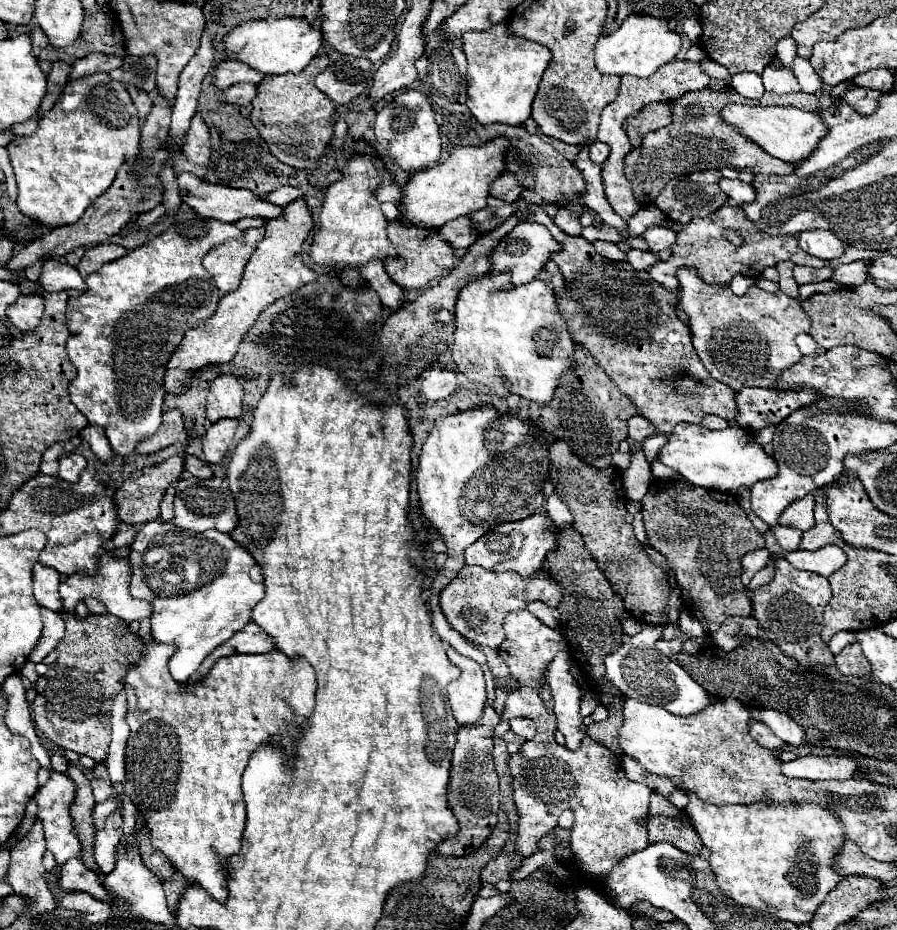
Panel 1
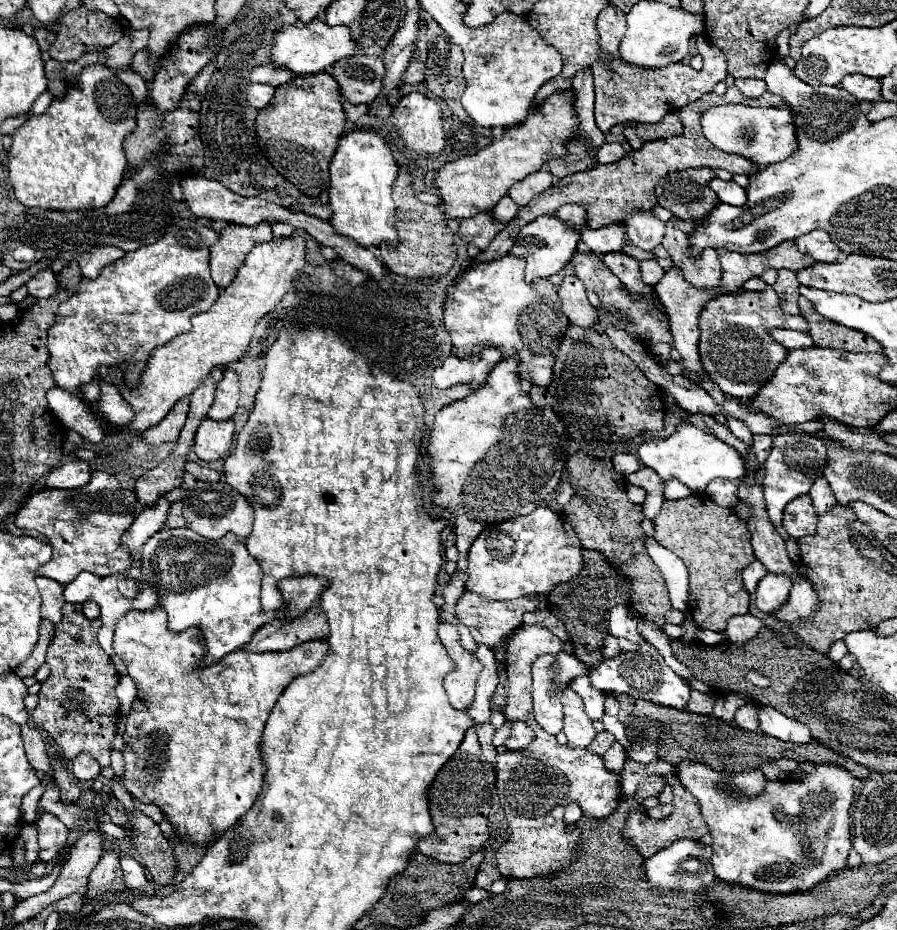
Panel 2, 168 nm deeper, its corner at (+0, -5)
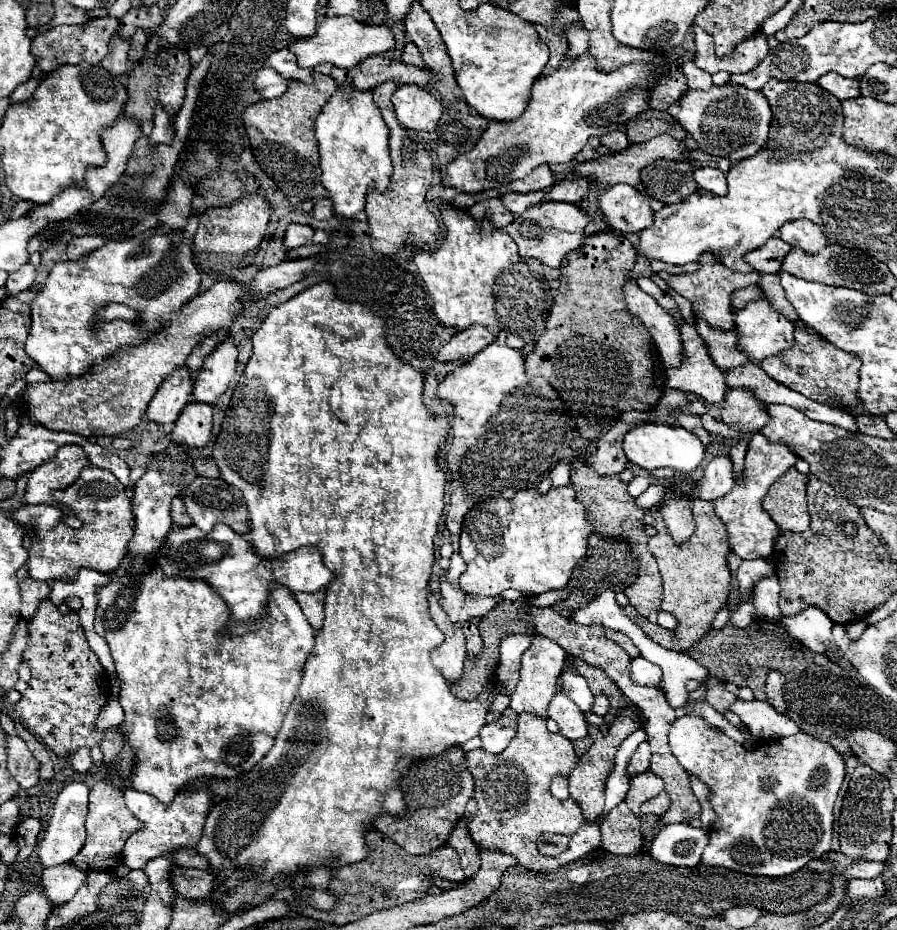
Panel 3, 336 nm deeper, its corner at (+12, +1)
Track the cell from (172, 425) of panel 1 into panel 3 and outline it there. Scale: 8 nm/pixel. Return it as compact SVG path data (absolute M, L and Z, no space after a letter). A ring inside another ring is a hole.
M183 366L161 384L161 390L157 390L145 412L147 420L155 424L173 424L179 418L181 410L185 408L191 390L193 380L187 368Z

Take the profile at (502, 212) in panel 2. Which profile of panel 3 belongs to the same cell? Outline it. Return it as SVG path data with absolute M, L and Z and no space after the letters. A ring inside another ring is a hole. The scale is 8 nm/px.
M505 192L499 196L499 200L511 210L513 214L523 214L529 206L535 206L545 200L545 192L531 192L531 194L515 194L515 192Z

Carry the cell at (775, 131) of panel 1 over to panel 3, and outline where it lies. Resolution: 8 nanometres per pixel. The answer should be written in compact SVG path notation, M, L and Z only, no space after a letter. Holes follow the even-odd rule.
M725 84L721 88L713 86L707 92L687 90L685 98L681 98L677 104L679 112L675 114L675 120L689 132L699 150L705 154L739 162L763 150L765 142L769 140L771 108L761 92L753 92L737 84Z

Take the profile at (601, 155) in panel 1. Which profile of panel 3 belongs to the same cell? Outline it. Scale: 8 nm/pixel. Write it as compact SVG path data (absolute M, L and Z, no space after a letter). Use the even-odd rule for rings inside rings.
M611 132L611 134L605 134L601 136L601 144L609 148L609 152L619 152L623 148L629 146L629 140L623 132Z

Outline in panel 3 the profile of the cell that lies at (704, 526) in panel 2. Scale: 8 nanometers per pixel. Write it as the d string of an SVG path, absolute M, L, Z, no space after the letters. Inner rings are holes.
M689 498L693 520L695 520L695 532L685 542L677 544L673 542L671 534L665 530L665 522L661 518L661 506L657 506L649 514L655 520L657 534L649 538L647 546L657 558L661 578L663 578L663 602L661 610L675 614L679 620L679 626L675 628L677 640L673 650L687 650L691 648L705 632L711 630L711 622L715 614L729 604L731 594L731 572L727 566L727 554L731 554L729 538L725 524L719 520L719 516L713 510L713 502L705 502L701 498Z

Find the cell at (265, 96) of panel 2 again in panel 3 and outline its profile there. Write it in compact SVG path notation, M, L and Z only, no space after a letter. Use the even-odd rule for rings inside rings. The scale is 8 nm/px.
M261 68L255 78L255 90L261 94L261 98L277 98L287 90L287 80L271 68Z

